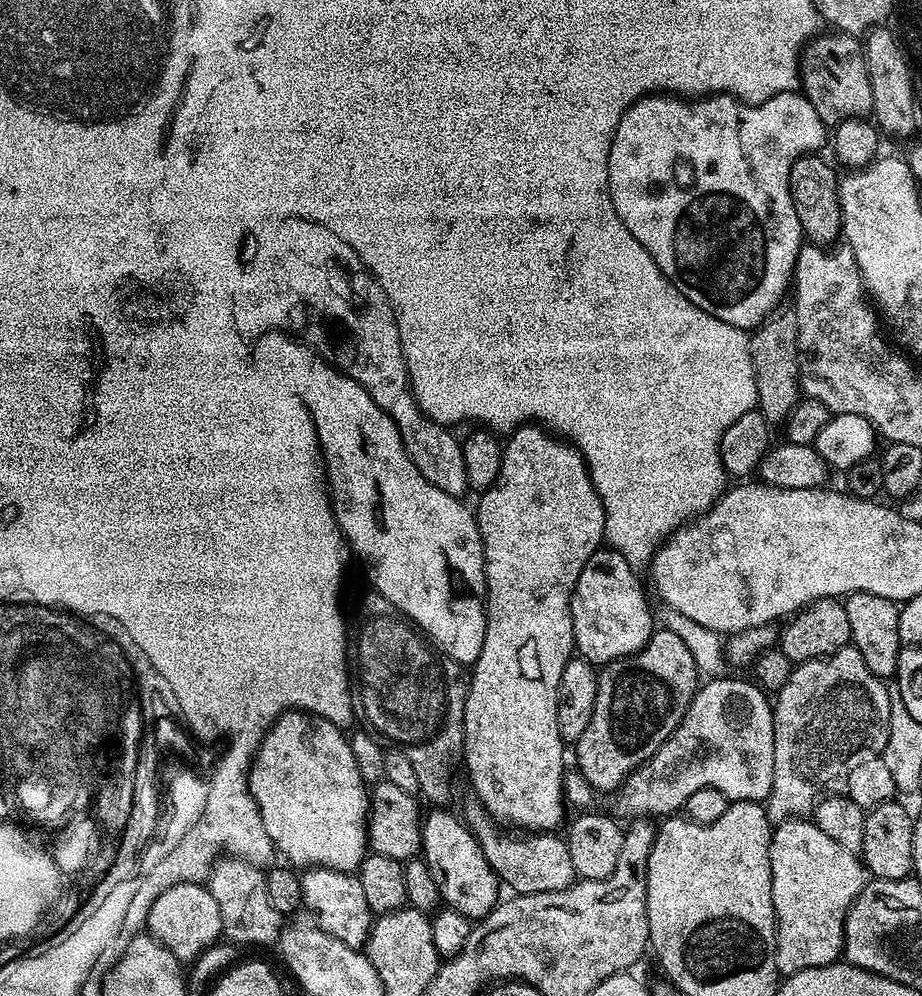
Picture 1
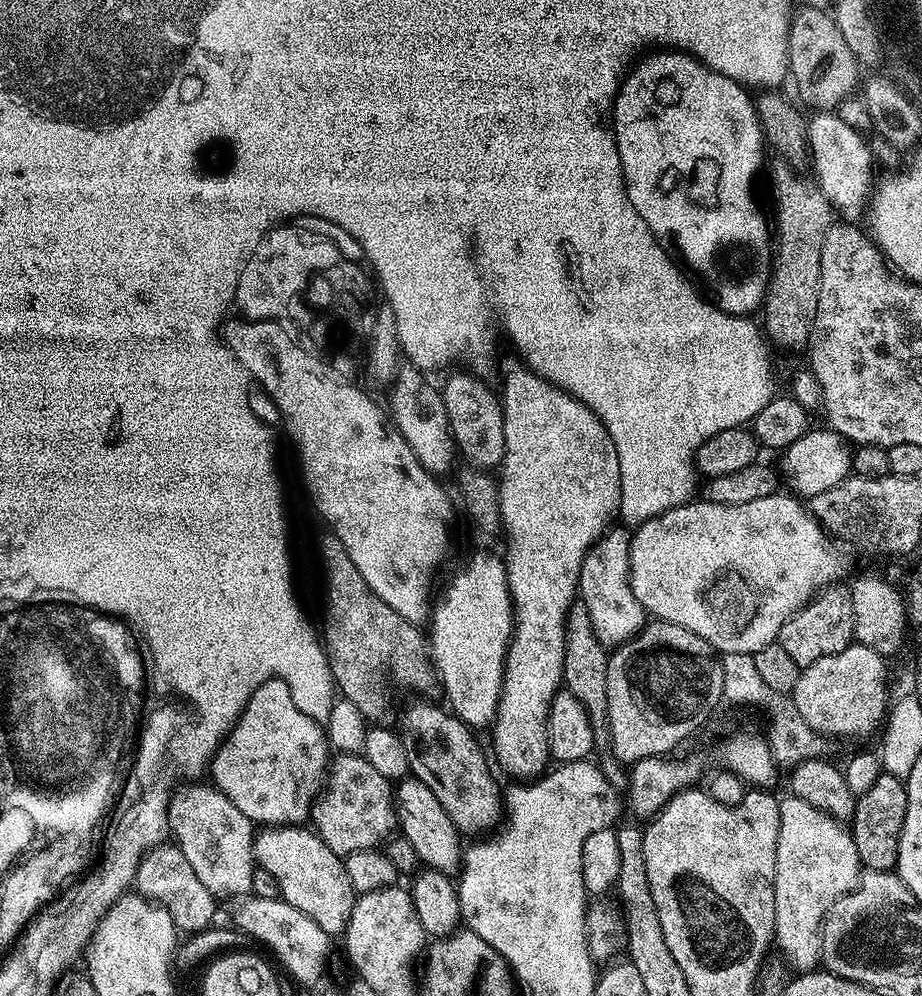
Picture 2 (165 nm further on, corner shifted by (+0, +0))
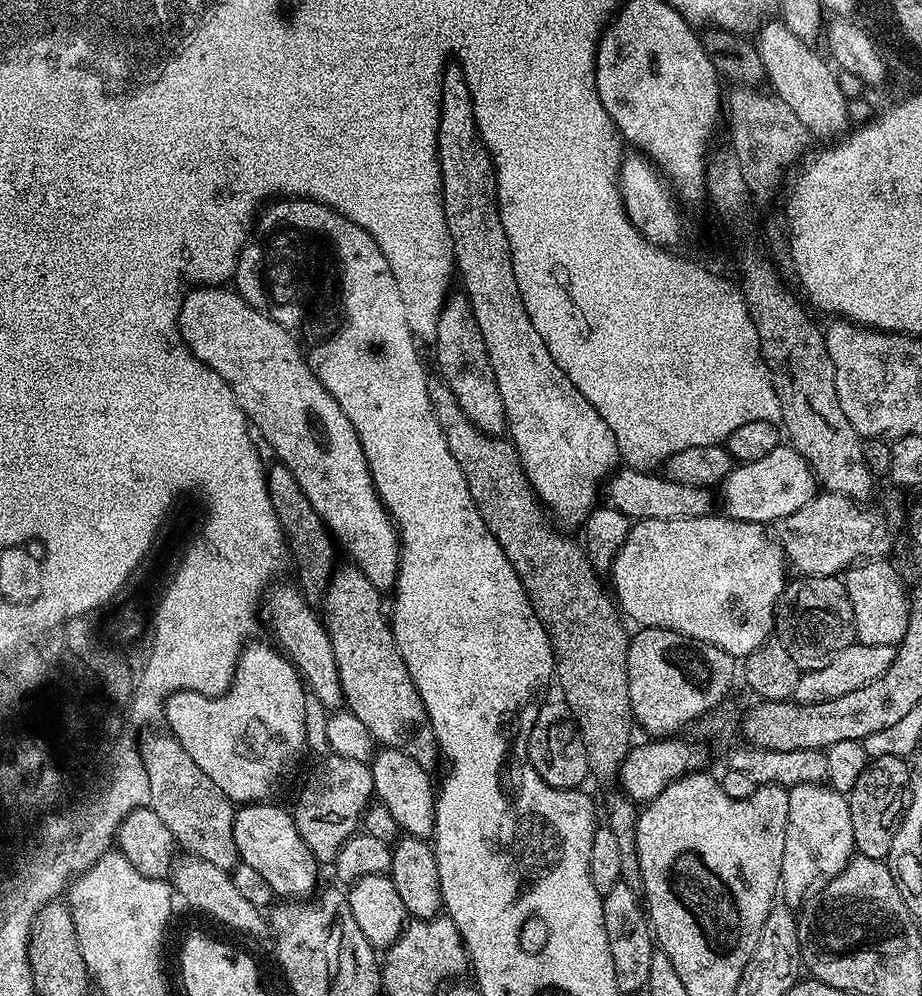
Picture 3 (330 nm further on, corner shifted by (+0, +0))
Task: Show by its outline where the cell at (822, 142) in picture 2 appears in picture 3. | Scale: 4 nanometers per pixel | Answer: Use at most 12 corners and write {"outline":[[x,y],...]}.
{"outline":[[783,22],[754,40],[767,83],[813,137],[839,137],[850,102],[833,65]]}

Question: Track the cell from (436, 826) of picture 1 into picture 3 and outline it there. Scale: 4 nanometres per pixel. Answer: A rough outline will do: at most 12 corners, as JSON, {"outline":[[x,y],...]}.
{"outline":[[403,750],[371,757],[375,799],[401,833],[436,831],[429,769]]}

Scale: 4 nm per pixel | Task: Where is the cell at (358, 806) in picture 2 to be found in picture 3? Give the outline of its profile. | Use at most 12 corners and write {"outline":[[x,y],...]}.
{"outline":[[332,754],[292,821],[317,861],[361,827],[374,800],[365,761]]}

